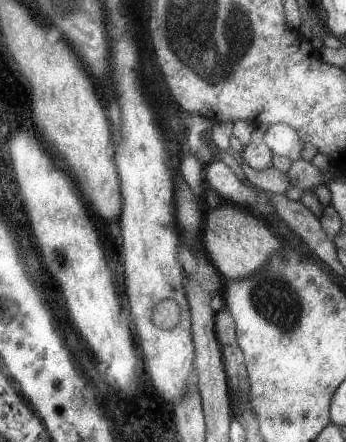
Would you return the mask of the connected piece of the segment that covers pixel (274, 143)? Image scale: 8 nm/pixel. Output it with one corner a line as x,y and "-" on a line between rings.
272,124
259,141
268,145
273,154
278,154
292,161
302,160
304,143
298,137
296,129
286,124

